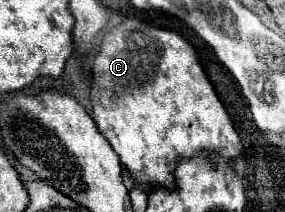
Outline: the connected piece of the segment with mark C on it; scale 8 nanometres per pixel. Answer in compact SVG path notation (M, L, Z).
M125 17L118 29L103 37L101 51L93 59L93 85L89 97L93 103L93 119L101 135L111 143L121 165L127 167L137 181L149 187L175 187L173 173L177 159L197 155L201 149L215 149L227 161L235 161L243 153L239 133L207 77L197 49L175 31L149 25L135 17Z

